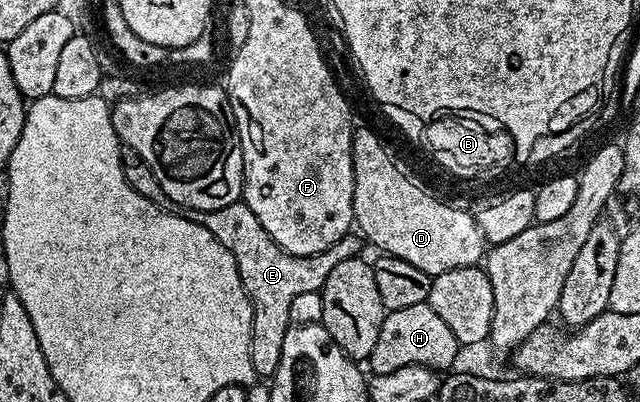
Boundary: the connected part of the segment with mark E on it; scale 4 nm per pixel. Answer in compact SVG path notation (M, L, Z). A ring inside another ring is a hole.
M242 202L221 206L221 210L212 212L198 212L192 208L185 208L181 214L193 222L204 224L209 234L213 234L213 238L217 238L217 242L221 242L221 246L225 246L225 250L233 254L237 270L241 274L243 289L251 299L253 310L249 362L253 362L256 377L271 378L281 361L281 348L291 324L289 306L292 305L293 298L296 298L297 294L320 291L325 286L325 278L329 278L333 266L356 259L360 255L360 237L348 234L333 242L329 250L321 250L321 254L294 256L281 250L281 246L277 246L277 242L273 242L273 238L265 234L265 226L257 222L257 214L253 214L253 210L249 210L249 206Z

